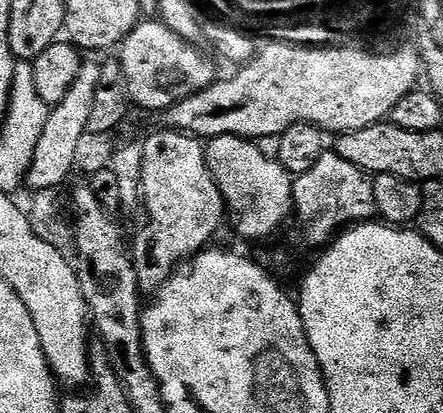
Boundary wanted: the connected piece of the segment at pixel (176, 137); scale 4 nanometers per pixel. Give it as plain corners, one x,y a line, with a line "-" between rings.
159,128
156,134
142,139
143,148
143,204
146,221
142,223
140,232
133,238
133,257
135,271
139,281
139,289
143,292
154,292
171,278
172,274
184,262
195,257
200,250
212,245
211,237
219,230
219,225
225,218
225,203
223,193
217,188
213,176
209,172
207,151
200,139
181,130

